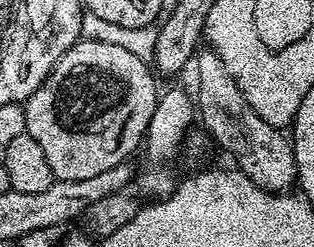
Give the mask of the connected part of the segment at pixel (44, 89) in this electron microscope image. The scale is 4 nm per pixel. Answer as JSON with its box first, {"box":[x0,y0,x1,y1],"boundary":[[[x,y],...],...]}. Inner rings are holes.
{"box":[24,39,160,180],"boundary":[[[79,39],[55,63],[42,86],[24,102],[24,108],[26,132],[32,135],[32,139],[36,139],[36,143],[40,143],[48,159],[48,167],[52,167],[57,180],[93,179],[111,167],[129,162],[129,157],[137,149],[139,152],[160,96],[160,88],[153,76],[155,74],[151,66],[136,59],[136,55],[129,51],[124,51],[124,47],[85,39]]]}

